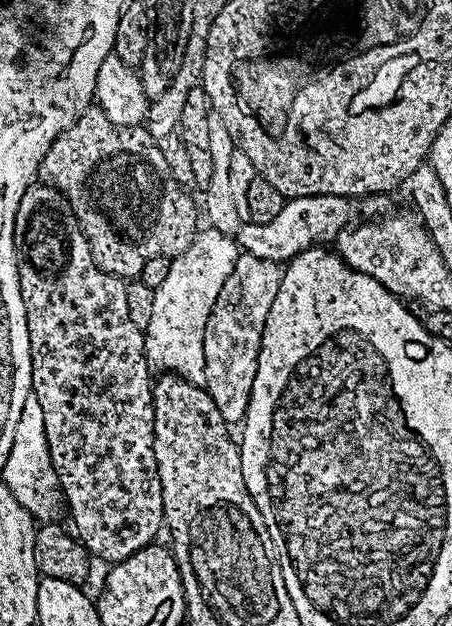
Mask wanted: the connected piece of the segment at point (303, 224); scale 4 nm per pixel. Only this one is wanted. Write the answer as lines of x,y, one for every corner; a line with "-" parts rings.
332,194
289,199
275,220
265,225
244,221
234,237
243,252
265,260
286,263
310,247
335,242
340,231
356,217
353,203
347,196

